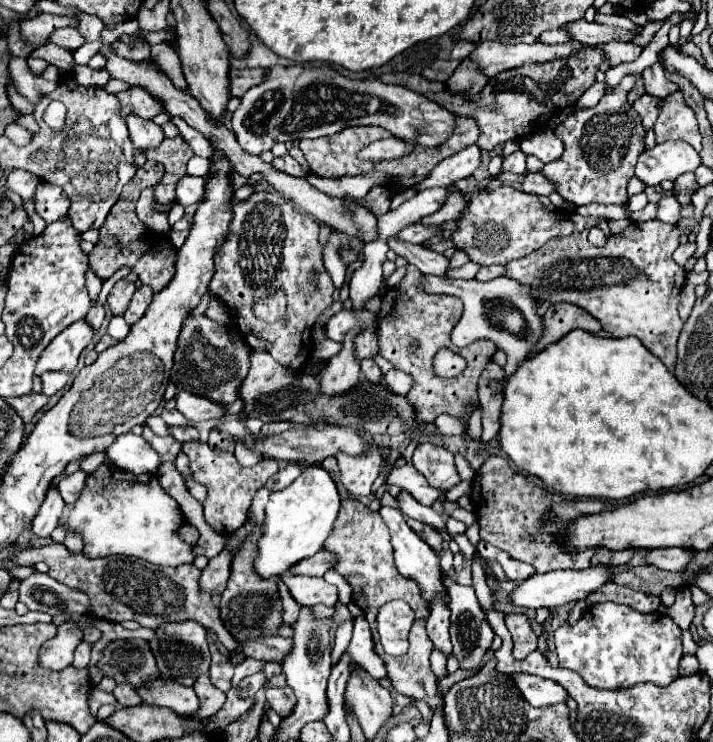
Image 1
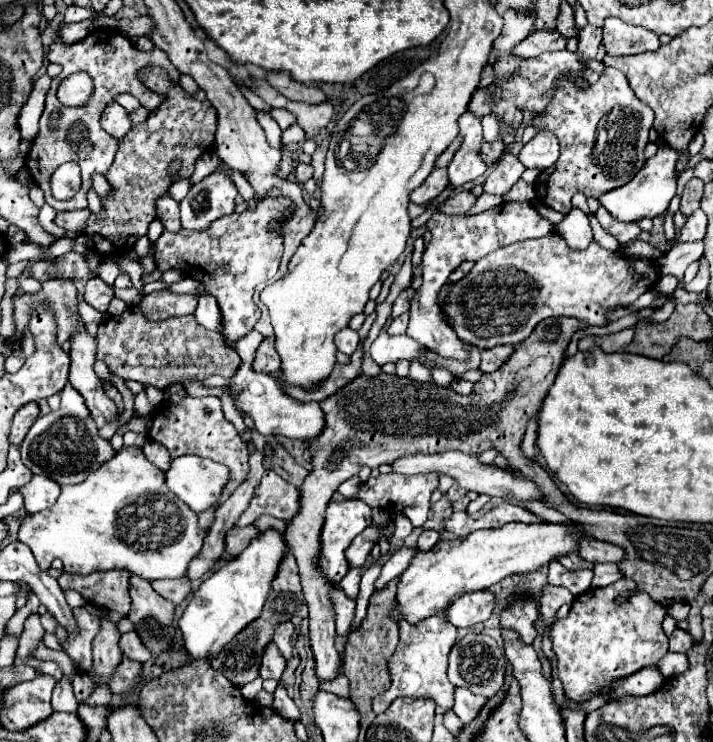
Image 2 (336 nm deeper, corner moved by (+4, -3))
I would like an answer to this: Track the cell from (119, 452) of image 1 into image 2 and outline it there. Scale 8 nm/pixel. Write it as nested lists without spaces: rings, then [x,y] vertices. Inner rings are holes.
[[[179,456],[171,460],[165,484],[193,512],[201,512],[219,498],[223,484],[227,484],[227,468],[207,458]]]

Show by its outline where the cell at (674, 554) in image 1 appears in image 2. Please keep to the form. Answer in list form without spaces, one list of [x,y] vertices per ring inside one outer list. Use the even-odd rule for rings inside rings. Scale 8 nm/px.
[[[583,538],[579,546],[579,556],[583,556],[589,562],[619,562],[625,556],[625,550],[621,546],[603,542],[603,540],[593,540],[593,538]]]

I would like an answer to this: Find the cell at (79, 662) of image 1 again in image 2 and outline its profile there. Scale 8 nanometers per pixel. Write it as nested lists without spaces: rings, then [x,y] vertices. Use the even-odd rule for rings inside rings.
[[[63,676],[55,690],[53,690],[53,710],[55,712],[77,712],[77,706],[79,702],[75,700],[75,694],[73,694],[73,684],[71,684],[71,678]]]

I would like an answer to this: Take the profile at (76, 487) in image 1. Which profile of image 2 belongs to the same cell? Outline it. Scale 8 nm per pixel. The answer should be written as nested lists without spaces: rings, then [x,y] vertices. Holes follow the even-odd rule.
[[[35,476],[27,486],[21,488],[21,494],[25,498],[25,510],[27,512],[41,512],[45,508],[51,508],[55,500],[59,498],[59,484],[47,476]]]

